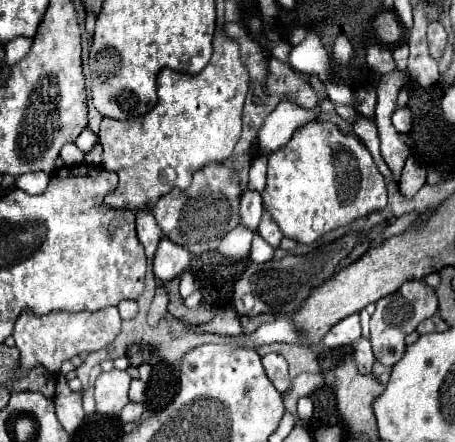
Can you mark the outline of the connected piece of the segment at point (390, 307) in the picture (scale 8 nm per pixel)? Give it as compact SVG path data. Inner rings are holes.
M409 280L397 292L381 298L377 302L375 314L371 316L371 338L369 338L373 344L373 354L377 362L385 366L397 364L405 352L405 336L411 334L421 320L431 318L435 310L437 310L435 290L427 286L423 280Z

